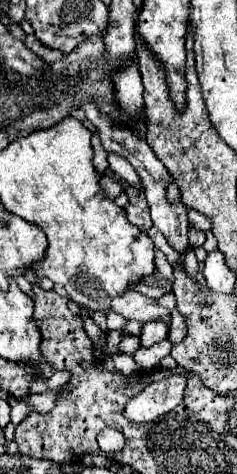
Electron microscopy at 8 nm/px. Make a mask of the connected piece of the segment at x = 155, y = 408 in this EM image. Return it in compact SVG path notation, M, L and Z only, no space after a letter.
M186 375L168 377L150 383L140 395L128 401L124 415L130 421L154 421L156 417L172 411L180 401L186 387Z

